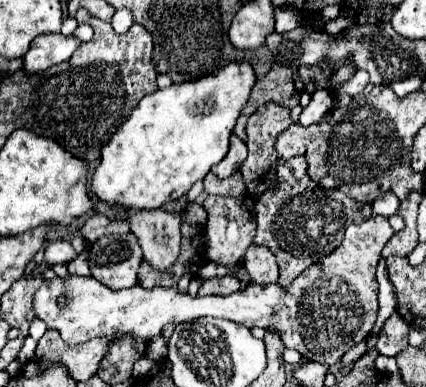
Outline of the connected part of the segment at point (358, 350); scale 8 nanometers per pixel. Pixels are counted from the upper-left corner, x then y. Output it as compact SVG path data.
M367 336L363 342L355 344L355 346L341 358L341 364L343 364L343 366L349 366L349 364L353 364L355 360L359 360L359 358L367 352L367 342L369 342L369 336Z

